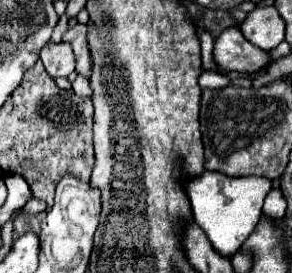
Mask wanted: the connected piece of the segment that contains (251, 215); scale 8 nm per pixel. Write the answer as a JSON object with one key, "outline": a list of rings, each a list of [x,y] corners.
{"outline":[[[205,171],[201,177],[187,179],[185,191],[191,199],[195,223],[205,231],[213,249],[225,257],[233,257],[257,227],[271,181],[267,177],[225,177],[223,173]]]}

